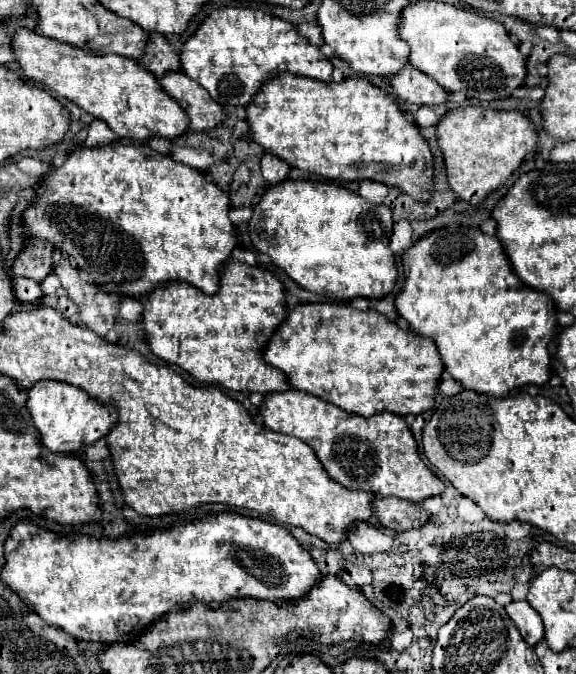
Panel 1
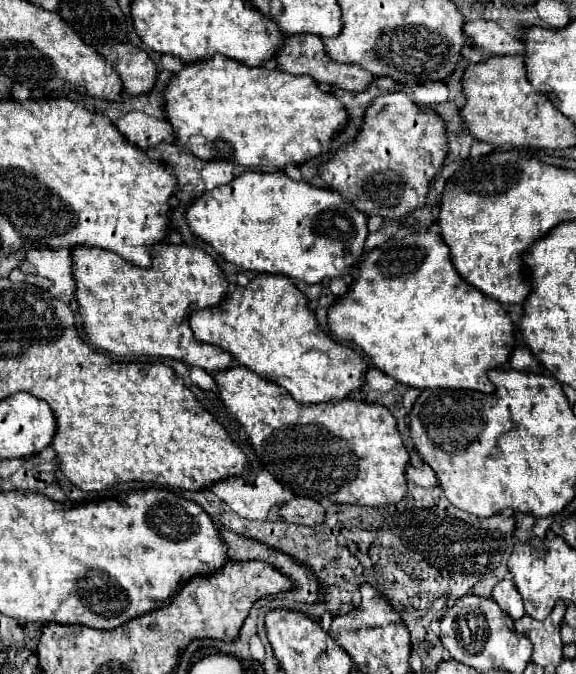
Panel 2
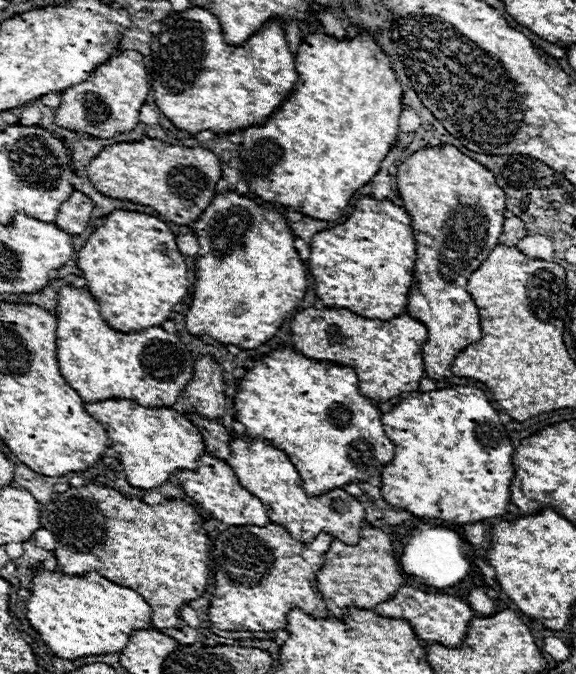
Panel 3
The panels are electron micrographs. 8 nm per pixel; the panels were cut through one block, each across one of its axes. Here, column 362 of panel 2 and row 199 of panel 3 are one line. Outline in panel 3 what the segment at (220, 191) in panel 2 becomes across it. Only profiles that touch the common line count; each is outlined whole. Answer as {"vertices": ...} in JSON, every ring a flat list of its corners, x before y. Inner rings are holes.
{"vertices":[[236,192,216,194,204,214,192,226,200,252,196,258,194,300,186,314,186,330,192,336,210,336,216,342,254,350,274,338,282,322,298,308,308,290,308,266,300,260,294,248,294,234,286,218,274,210,266,210,252,198,242,198]]}

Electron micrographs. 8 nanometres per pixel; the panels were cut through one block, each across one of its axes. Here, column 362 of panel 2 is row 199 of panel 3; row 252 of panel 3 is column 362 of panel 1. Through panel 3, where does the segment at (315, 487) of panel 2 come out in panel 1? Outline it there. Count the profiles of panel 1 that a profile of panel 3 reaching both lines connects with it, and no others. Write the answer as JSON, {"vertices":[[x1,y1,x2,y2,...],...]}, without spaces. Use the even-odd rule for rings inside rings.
{"vertices":[[292,388,288,392,266,394,264,404,260,406,260,416,266,428,296,436,312,446,326,466,326,472,350,490,374,492,378,498,398,496,410,502,422,502,444,492,444,482,422,462,416,440,406,420,398,414,378,412,368,420,356,414,354,420,354,414,344,412,314,394]]}

